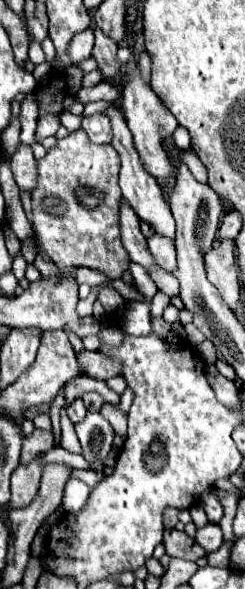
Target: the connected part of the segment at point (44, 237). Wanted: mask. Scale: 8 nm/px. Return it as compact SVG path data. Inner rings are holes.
M76 129L68 133L68 137L58 139L56 147L48 149L38 163L38 181L32 191L32 229L34 237L40 247L48 253L58 269L78 265L98 269L110 279L120 279L122 273L128 269L128 253L120 243L118 231L118 201L120 201L120 187L118 187L118 169L120 157L116 155L112 145L96 145L84 135L84 129Z

